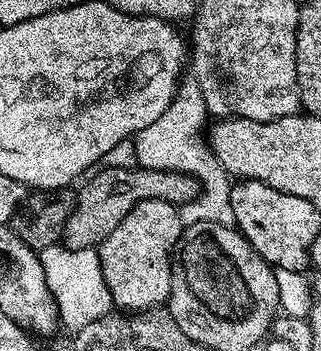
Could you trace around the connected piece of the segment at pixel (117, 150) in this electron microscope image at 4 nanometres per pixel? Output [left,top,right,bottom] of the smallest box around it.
[83,79,235,226]

